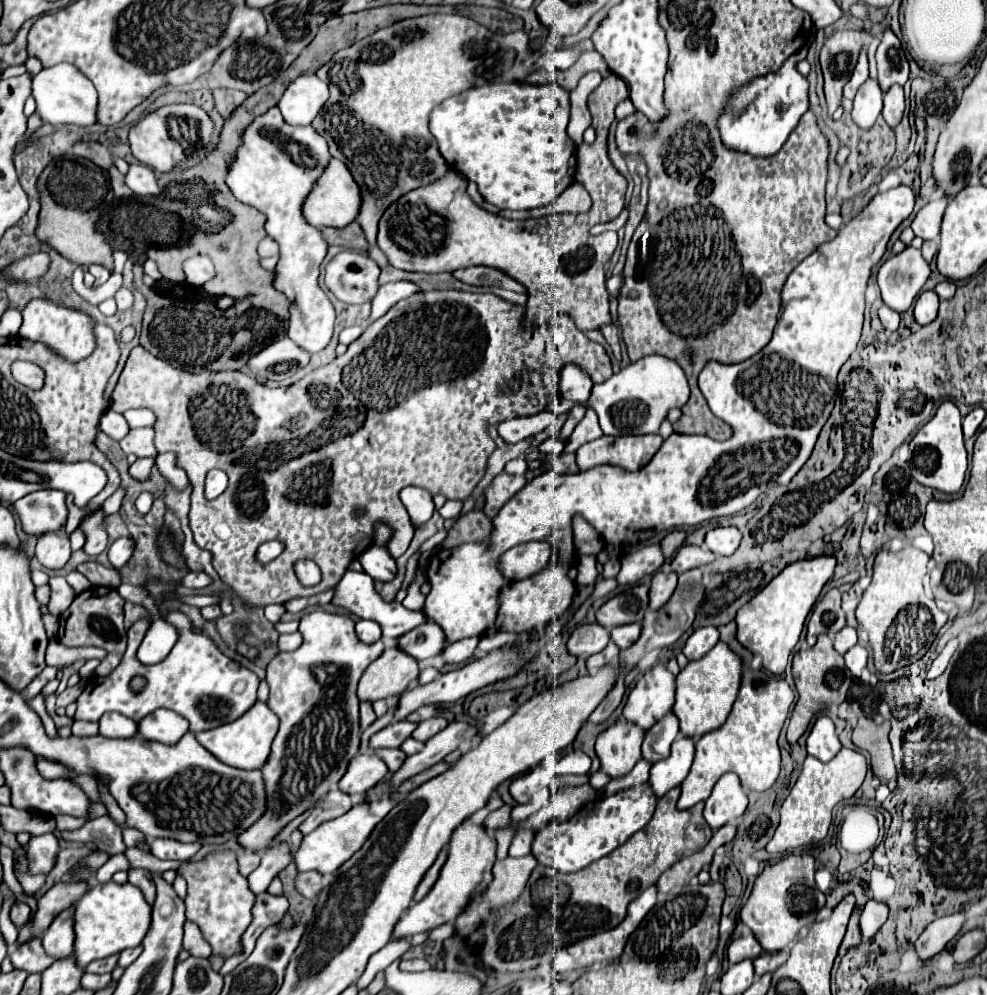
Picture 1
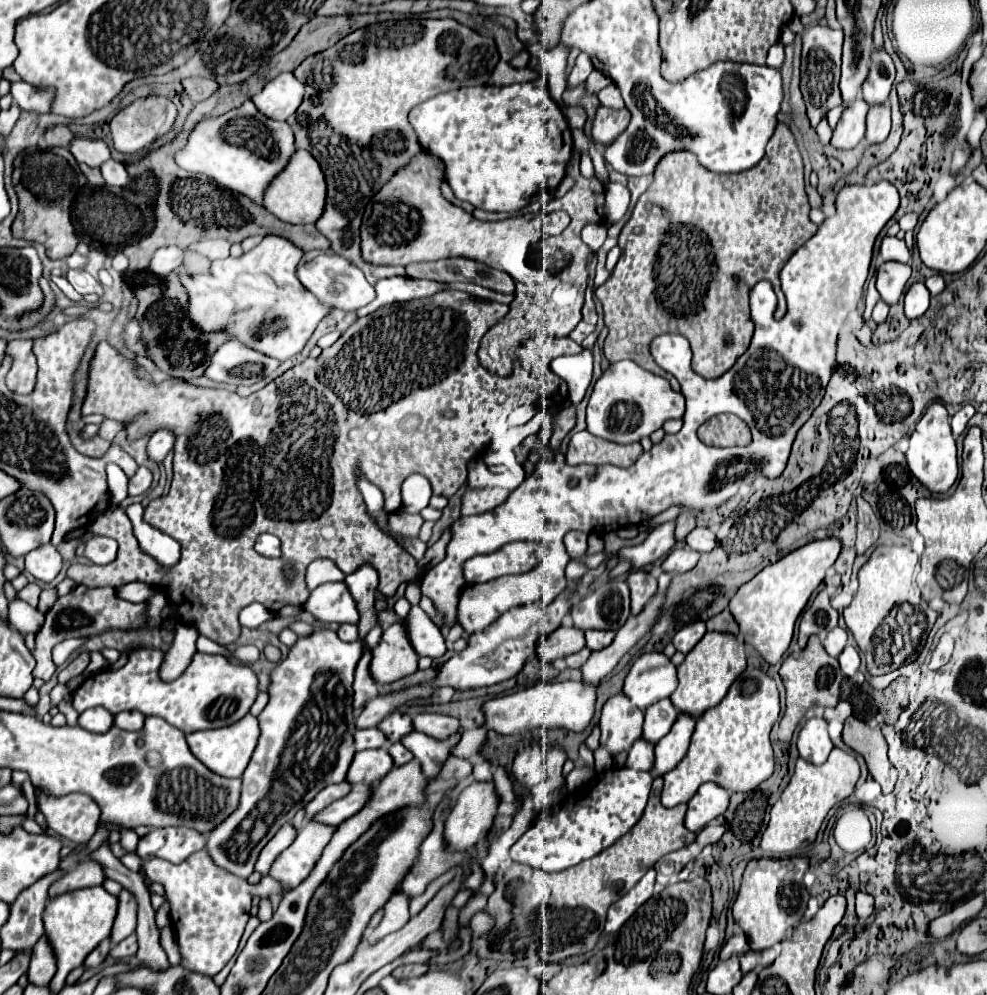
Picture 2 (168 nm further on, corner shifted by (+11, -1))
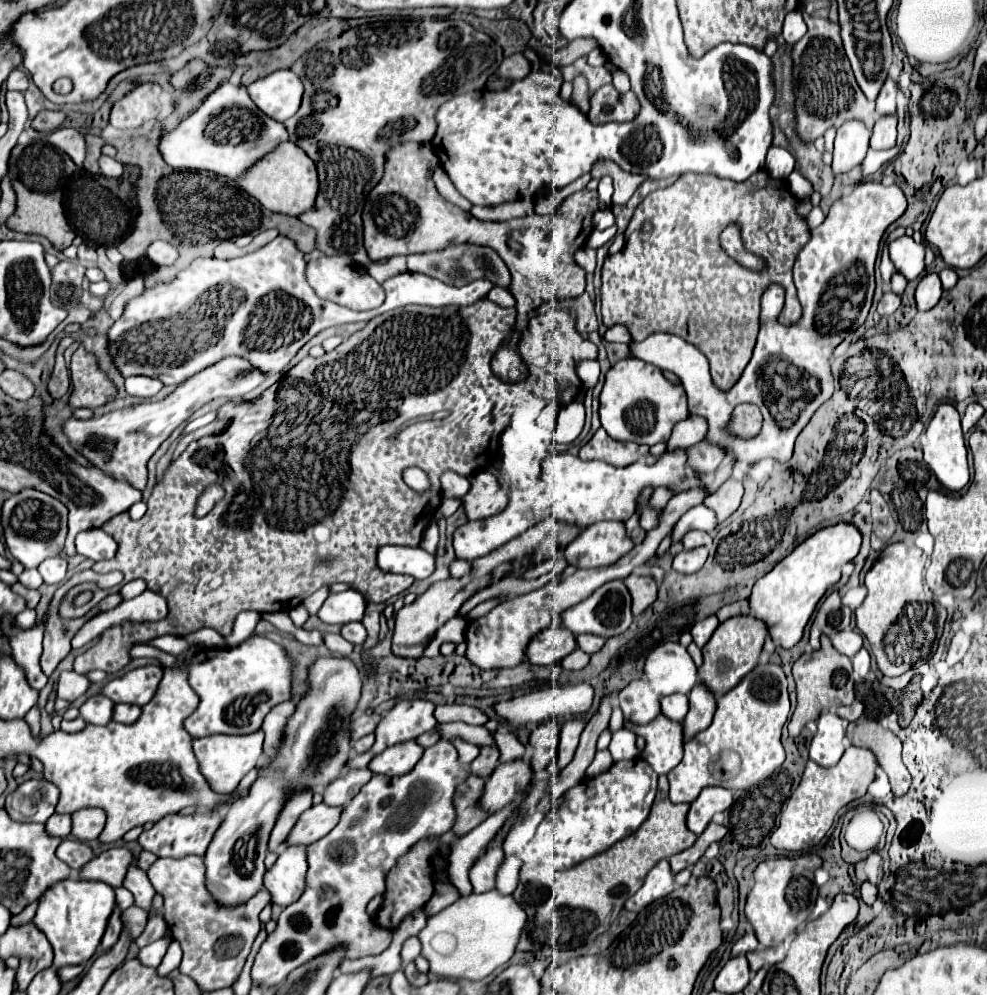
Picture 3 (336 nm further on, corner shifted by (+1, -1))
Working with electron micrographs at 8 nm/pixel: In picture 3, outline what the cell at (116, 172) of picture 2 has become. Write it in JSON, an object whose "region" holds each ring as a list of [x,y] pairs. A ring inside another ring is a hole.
{"region":[[[107,155],[99,157],[99,169],[101,169],[101,175],[105,175],[105,177],[121,177],[121,173],[123,173],[123,165]]]}

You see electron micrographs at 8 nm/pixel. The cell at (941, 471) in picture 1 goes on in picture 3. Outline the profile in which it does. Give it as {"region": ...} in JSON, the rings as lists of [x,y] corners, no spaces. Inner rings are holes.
{"region":[[[941,403],[937,407],[937,413],[933,415],[925,439],[923,439],[923,461],[931,467],[931,471],[937,475],[937,479],[949,489],[949,491],[959,491],[967,485],[969,481],[969,469],[967,469],[967,449],[965,449],[965,439],[961,433],[961,423],[959,423],[959,413],[951,403]]]}

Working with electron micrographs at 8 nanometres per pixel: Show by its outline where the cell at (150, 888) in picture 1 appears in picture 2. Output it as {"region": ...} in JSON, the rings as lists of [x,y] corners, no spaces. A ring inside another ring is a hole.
{"region":[[[123,889],[119,893],[119,913],[113,925],[113,933],[111,933],[111,943],[119,943],[125,937],[129,937],[131,933],[135,933],[137,927],[137,905],[135,905],[135,897],[131,897],[131,893],[127,893],[127,889]]]}

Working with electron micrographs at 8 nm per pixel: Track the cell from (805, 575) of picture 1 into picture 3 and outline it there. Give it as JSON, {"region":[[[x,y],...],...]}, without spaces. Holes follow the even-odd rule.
{"region":[[[837,523],[825,529],[815,531],[803,543],[797,545],[789,557],[777,563],[773,571],[755,581],[751,601],[751,615],[763,619],[769,625],[771,639],[789,649],[801,637],[809,617],[815,611],[815,605],[825,595],[825,591],[841,579],[841,567],[855,559],[861,547],[861,533],[851,523]]]}

